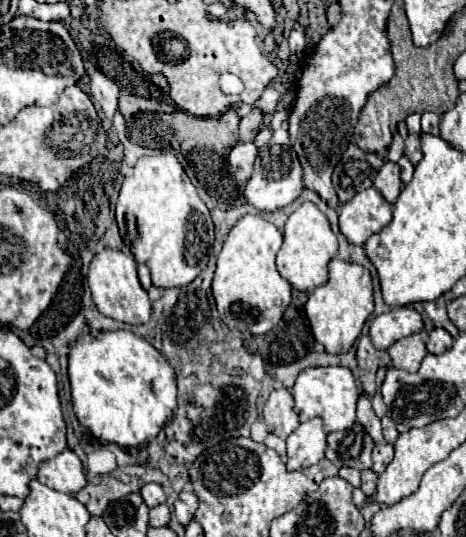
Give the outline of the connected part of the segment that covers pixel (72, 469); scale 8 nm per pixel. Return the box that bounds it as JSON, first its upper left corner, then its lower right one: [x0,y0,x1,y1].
[37,449,87,495]

